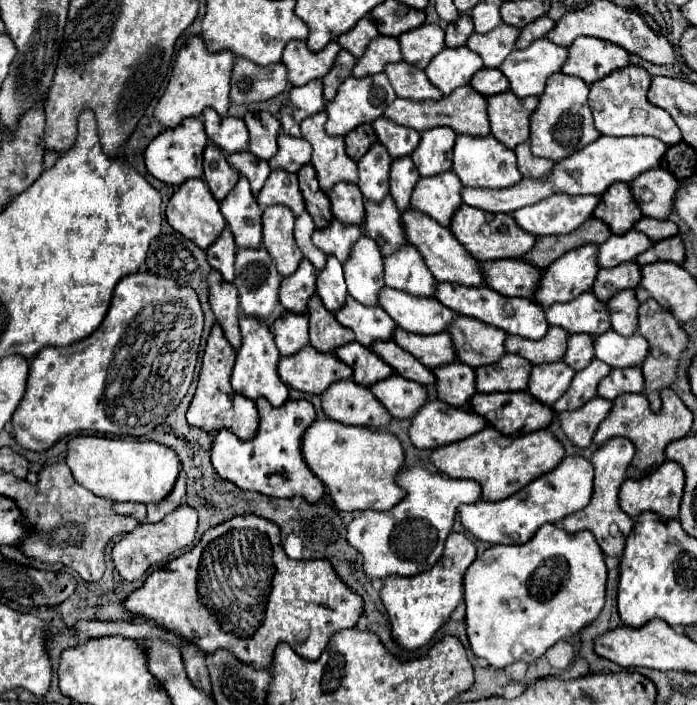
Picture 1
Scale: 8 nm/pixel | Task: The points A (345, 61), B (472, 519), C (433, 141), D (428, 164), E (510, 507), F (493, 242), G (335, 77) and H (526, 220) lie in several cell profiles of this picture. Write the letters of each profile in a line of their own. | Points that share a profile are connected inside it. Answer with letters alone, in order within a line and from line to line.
A G
B E
C D
F
H

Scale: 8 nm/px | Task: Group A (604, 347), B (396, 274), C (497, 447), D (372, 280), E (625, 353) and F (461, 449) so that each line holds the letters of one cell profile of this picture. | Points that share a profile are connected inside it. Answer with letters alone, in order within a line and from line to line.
A E
B
C F
D

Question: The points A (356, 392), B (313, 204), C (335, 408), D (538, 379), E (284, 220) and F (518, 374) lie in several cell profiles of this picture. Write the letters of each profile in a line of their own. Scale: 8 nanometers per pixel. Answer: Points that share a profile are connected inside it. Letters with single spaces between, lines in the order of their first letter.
A C
B
D
E
F

